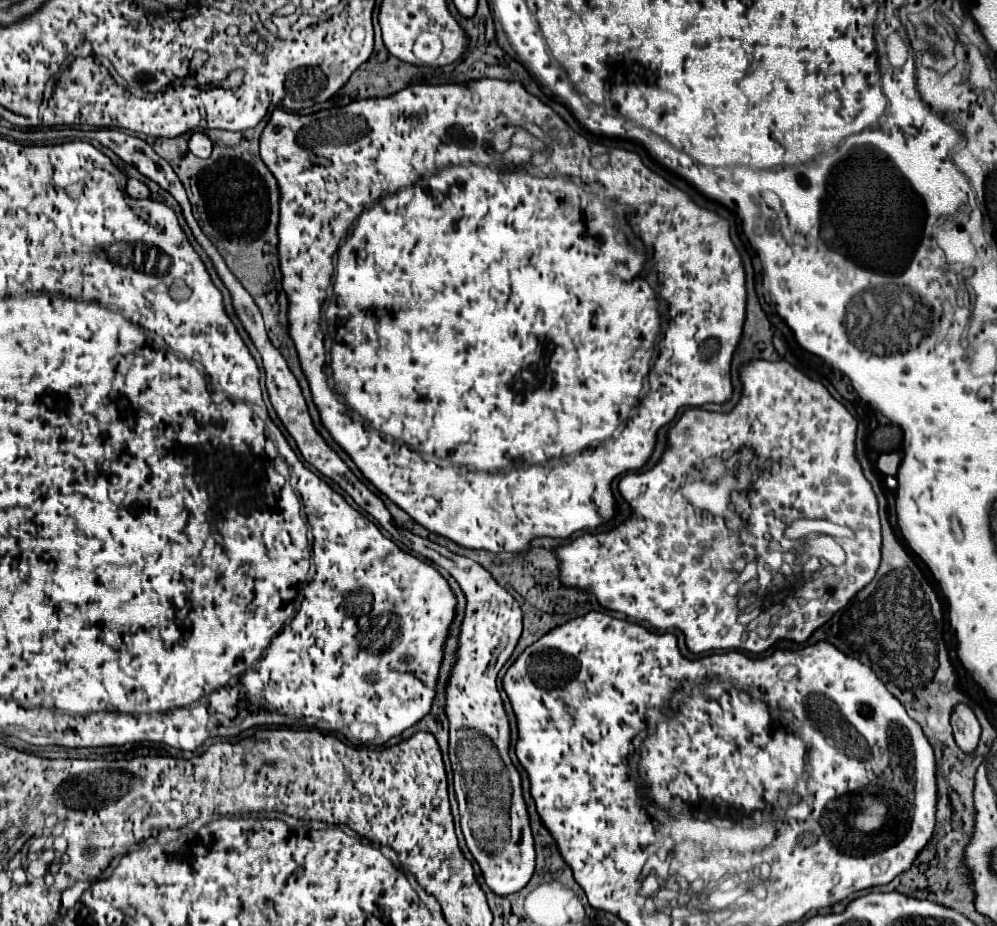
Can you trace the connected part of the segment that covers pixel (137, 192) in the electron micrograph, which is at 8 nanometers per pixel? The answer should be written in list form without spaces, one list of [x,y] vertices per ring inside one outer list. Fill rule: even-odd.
[[[129,179],[127,181],[127,193],[131,197],[135,197],[135,199],[147,199],[149,197],[149,189],[141,181],[137,181],[137,179]]]

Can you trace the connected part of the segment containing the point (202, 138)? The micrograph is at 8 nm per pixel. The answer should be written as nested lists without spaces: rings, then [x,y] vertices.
[[[193,133],[191,139],[189,139],[189,151],[195,155],[195,157],[201,157],[201,159],[207,159],[211,155],[211,141],[205,133]]]

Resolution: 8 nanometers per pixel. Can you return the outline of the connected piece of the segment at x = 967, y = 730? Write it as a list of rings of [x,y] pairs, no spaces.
[[[957,703],[951,713],[951,725],[953,725],[953,735],[955,735],[957,745],[967,753],[975,751],[975,747],[979,743],[981,727],[979,727],[979,721],[977,721],[973,709],[965,703]]]

